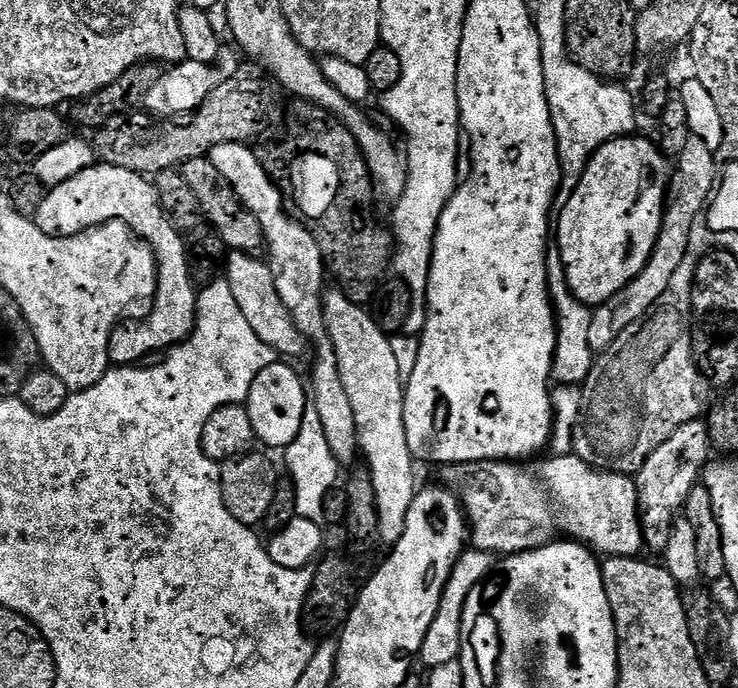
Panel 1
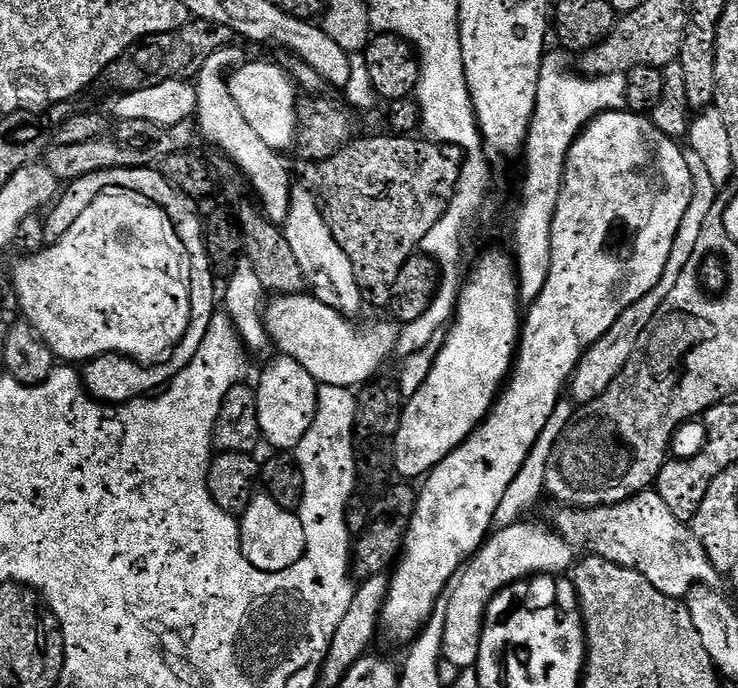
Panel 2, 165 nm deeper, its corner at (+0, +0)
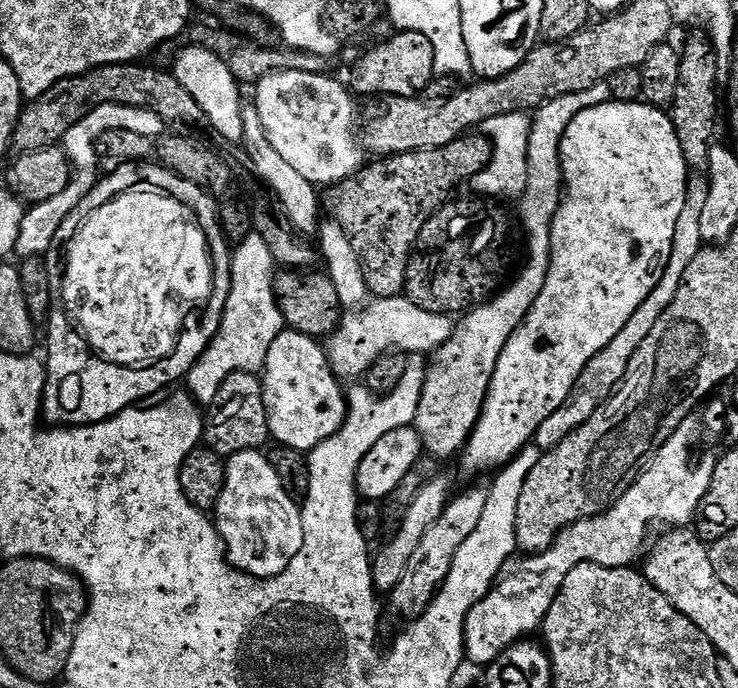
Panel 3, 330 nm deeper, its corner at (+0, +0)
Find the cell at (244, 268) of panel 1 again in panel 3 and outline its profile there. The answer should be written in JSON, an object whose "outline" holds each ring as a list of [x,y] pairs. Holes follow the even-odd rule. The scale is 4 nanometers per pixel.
{"outline":[[[407,295],[376,298],[359,310],[352,310],[341,319],[339,328],[327,337],[328,362],[337,377],[363,377],[372,369],[379,356],[387,356],[395,350],[401,354],[426,352],[432,354],[451,338],[454,329],[452,316],[443,316],[422,310]]]}

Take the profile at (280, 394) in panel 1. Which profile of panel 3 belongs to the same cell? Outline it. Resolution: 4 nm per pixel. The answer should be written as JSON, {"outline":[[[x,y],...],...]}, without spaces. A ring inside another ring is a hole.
{"outline":[[[285,330],[278,338],[274,338],[274,346],[270,346],[270,354],[266,354],[266,362],[262,369],[264,401],[271,439],[276,440],[277,445],[293,448],[305,454],[326,442],[326,438],[333,436],[348,416],[348,397],[345,389],[343,387],[340,389],[341,381],[328,362],[327,351],[316,344],[319,343],[311,336]]]}

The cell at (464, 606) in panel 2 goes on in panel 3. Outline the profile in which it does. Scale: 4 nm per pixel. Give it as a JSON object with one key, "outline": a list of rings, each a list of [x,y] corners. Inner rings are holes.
{"outline":[[[688,416],[681,424],[679,421],[673,427],[671,438],[657,450],[652,463],[641,471],[640,477],[634,482],[634,486],[630,486],[630,490],[626,490],[626,494],[622,494],[622,498],[618,498],[616,504],[606,509],[601,516],[591,516],[585,520],[580,520],[576,524],[571,524],[568,528],[563,528],[556,535],[556,541],[545,552],[520,554],[511,560],[507,560],[502,566],[500,577],[493,584],[491,590],[476,603],[466,618],[466,626],[464,627],[465,657],[469,661],[473,660],[476,664],[491,666],[507,648],[531,637],[528,635],[535,628],[537,631],[543,625],[543,611],[528,612],[528,596],[532,600],[536,600],[540,596],[540,576],[544,579],[543,603],[545,605],[552,604],[554,598],[558,598],[558,594],[562,590],[562,584],[566,582],[566,574],[570,574],[570,570],[574,570],[574,566],[597,564],[607,568],[627,568],[635,565],[637,563],[636,559],[638,559],[637,561],[641,559],[642,553],[645,551],[644,543],[648,540],[648,527],[651,524],[668,524],[664,526],[691,525],[696,519],[696,511],[700,508],[702,498],[706,498],[706,490],[710,486],[710,478],[712,477],[711,467],[696,468],[695,462],[692,461],[692,447],[699,442],[700,438],[702,439],[702,424],[697,417],[695,420],[694,417]],[[640,551],[642,551],[641,556]],[[539,564],[544,564],[544,569],[541,572],[536,569]]]}

